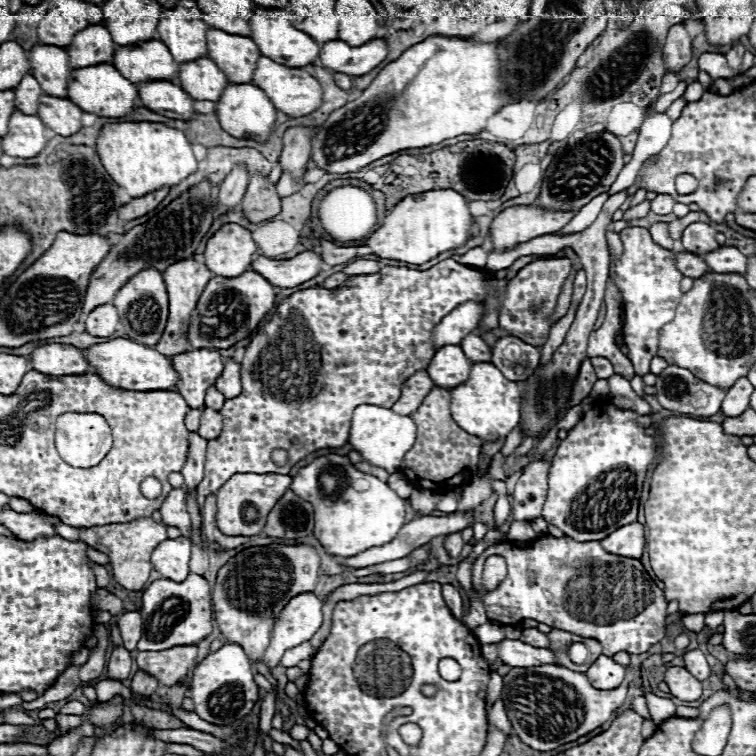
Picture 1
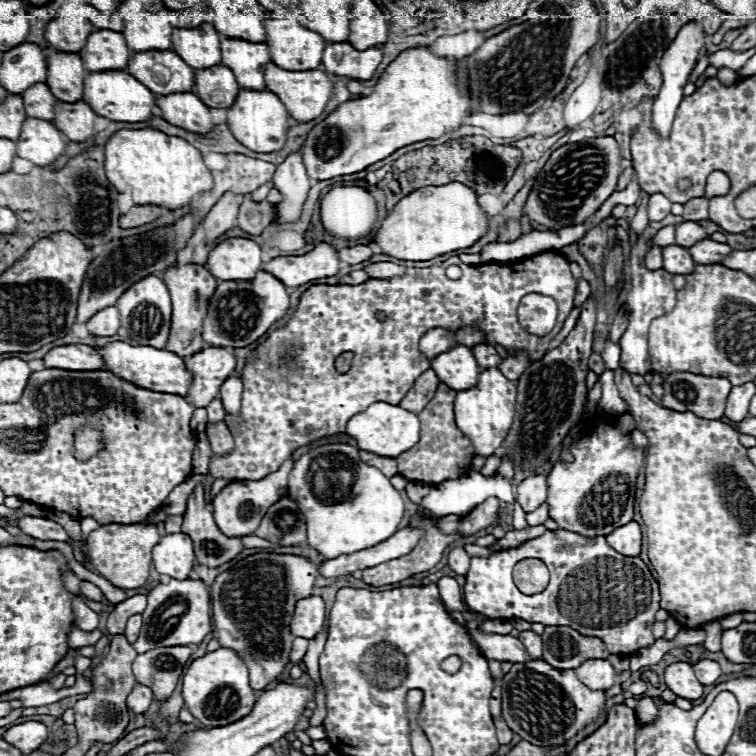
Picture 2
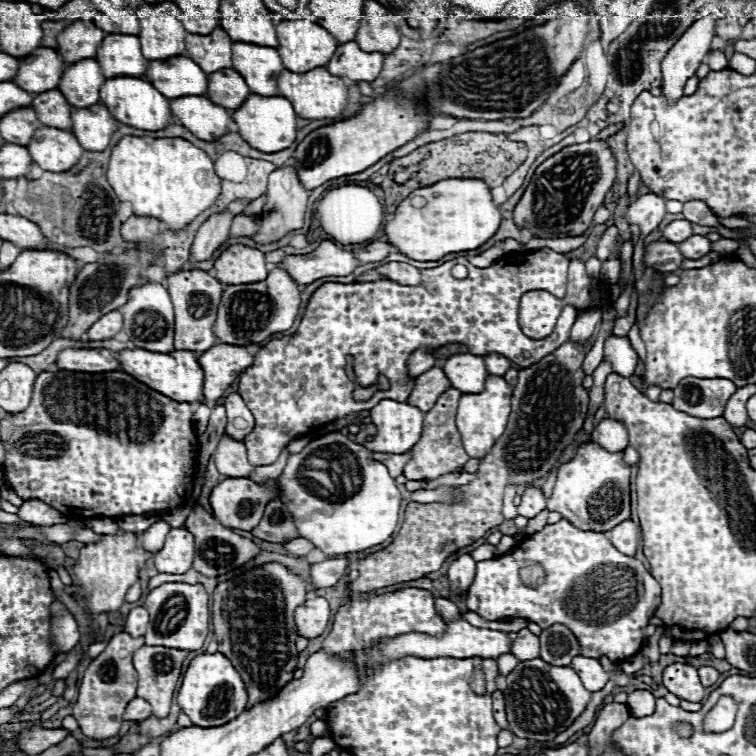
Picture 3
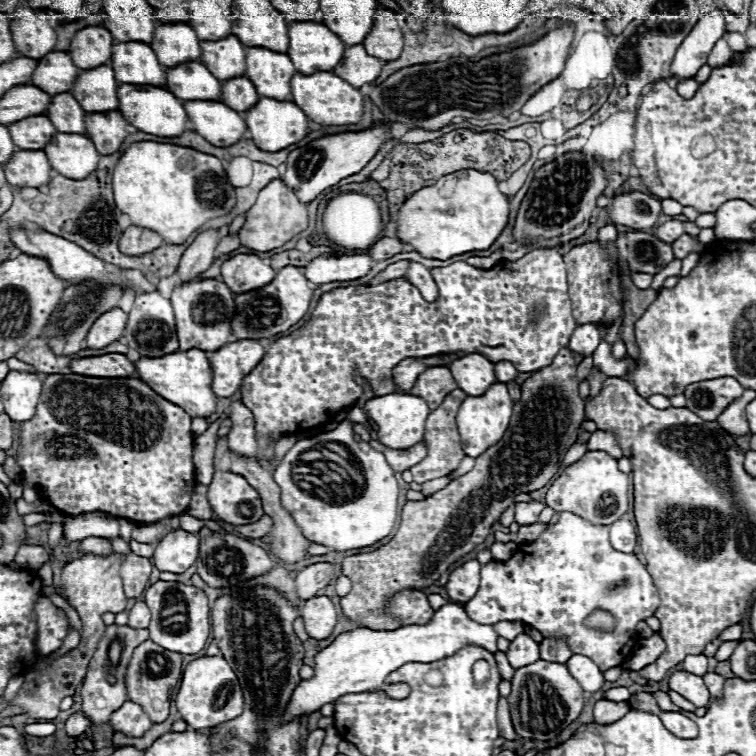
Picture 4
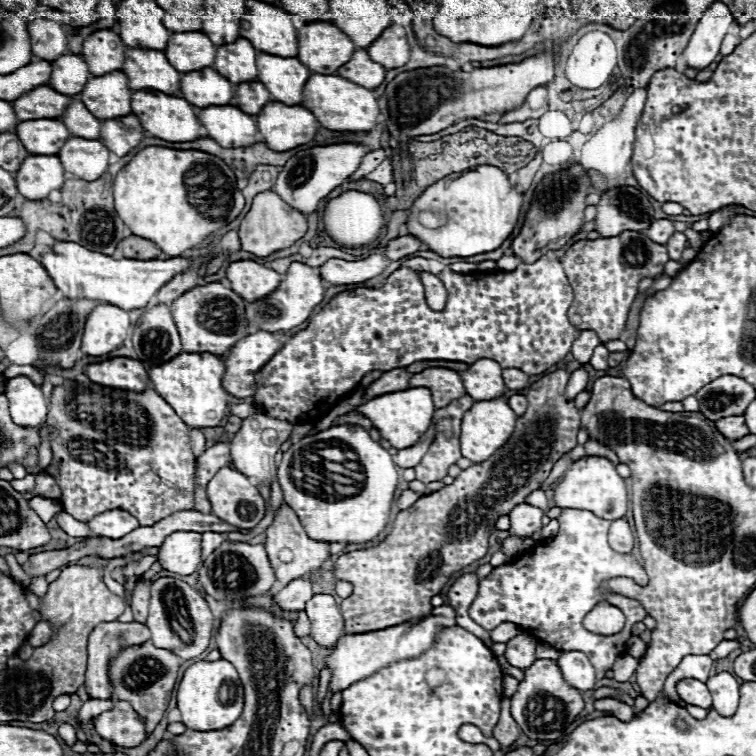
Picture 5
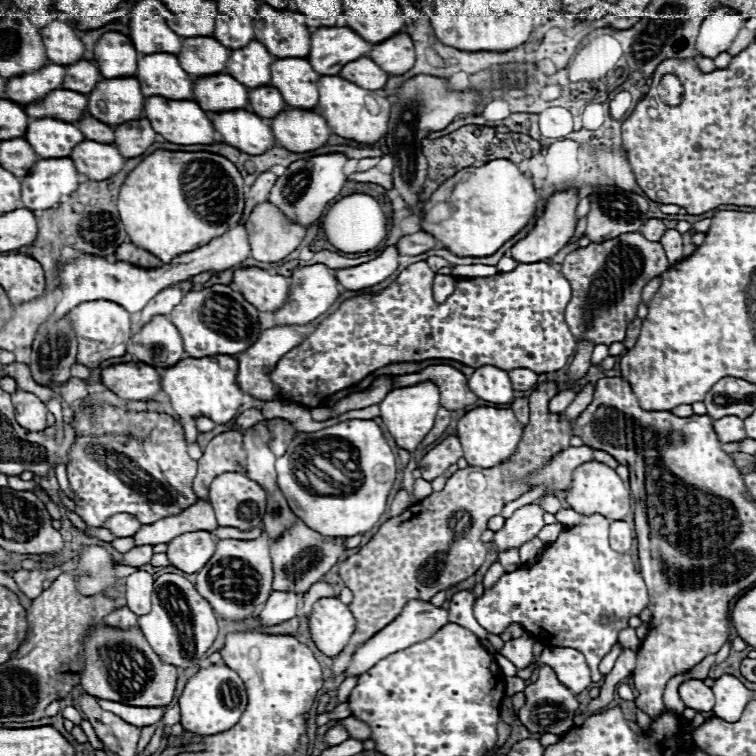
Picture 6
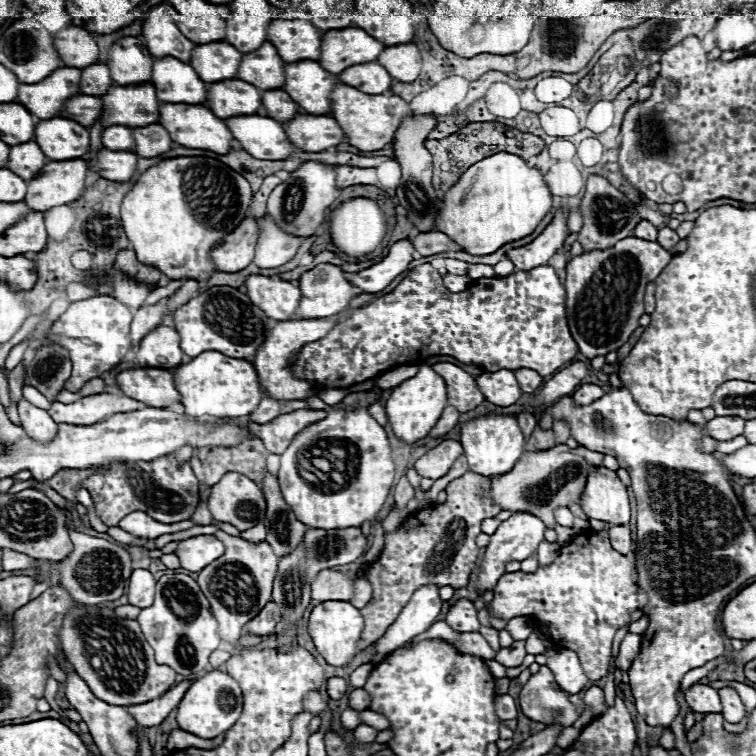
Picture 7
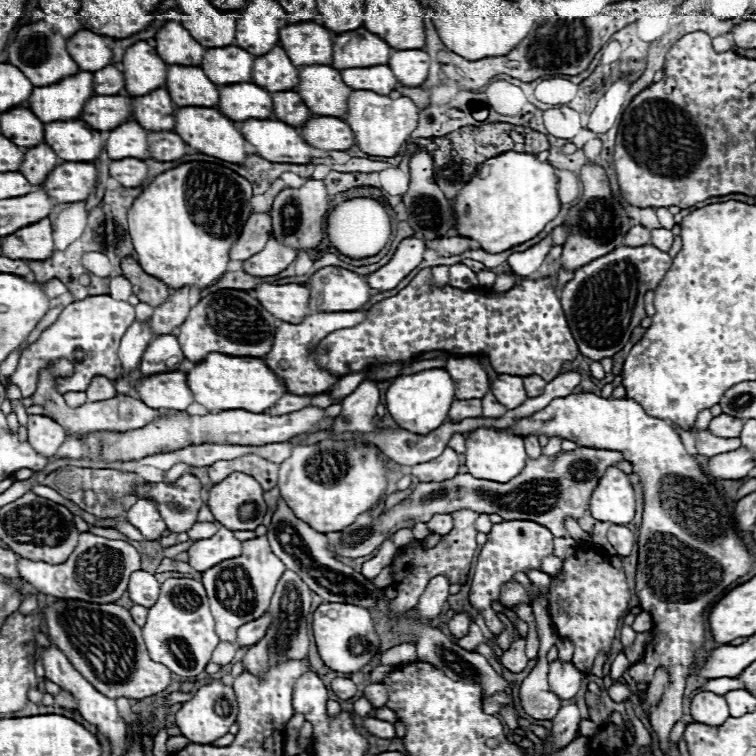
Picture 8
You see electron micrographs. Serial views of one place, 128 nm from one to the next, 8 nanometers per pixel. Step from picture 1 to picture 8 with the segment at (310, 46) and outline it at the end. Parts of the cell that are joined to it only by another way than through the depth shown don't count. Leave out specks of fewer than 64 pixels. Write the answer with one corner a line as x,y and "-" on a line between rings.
366,28
340,32
334,36
332,42
330,66
336,70
388,64
388,58
392,54
392,48

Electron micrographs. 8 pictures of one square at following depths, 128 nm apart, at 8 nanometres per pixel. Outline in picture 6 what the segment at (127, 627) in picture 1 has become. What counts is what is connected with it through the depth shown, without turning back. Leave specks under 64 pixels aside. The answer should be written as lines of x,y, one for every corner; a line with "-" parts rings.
138,570
132,576
128,576
126,582
126,600
128,600
128,608
136,614
136,616
144,616
150,612
150,594
152,594
152,574

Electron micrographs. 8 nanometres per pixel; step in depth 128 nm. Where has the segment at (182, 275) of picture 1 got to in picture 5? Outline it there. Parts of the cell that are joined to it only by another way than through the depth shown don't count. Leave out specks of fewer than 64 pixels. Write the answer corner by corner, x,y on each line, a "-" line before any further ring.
220,282
196,286
172,302
172,316
182,338
184,352
210,352
216,356
226,354
238,340
248,336
244,320
244,300

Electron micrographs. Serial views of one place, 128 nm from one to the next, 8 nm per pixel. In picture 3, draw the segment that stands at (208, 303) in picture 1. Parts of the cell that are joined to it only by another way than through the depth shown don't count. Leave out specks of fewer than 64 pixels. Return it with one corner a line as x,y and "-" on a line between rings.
274,268
262,282
230,284
224,288
212,332
224,344
236,344
236,346
258,344
274,332
288,330
296,320
300,302
302,300
298,284
282,268

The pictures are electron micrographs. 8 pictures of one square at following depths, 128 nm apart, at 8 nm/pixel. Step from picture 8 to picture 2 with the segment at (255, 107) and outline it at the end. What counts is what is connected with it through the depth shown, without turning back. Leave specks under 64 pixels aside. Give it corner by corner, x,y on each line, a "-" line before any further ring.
136,52
128,58
126,72
154,94
190,92
194,86
194,68
176,52

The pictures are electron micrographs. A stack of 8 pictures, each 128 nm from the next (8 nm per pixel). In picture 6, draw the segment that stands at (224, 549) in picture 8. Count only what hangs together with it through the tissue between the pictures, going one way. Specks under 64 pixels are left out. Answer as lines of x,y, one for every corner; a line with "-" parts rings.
186,532
168,542
166,556
174,568
186,574
194,574
200,572
200,568
204,568
204,564
212,558
214,546
216,544
212,542
210,532

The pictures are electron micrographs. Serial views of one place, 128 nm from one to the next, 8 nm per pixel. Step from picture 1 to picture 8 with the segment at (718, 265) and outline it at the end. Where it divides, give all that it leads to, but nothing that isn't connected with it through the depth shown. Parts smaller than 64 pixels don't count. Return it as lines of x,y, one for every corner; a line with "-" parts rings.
658,228
658,230
652,230
652,244
656,248
660,248
662,252
668,252
670,246
672,246
672,240
674,240
674,234
666,228

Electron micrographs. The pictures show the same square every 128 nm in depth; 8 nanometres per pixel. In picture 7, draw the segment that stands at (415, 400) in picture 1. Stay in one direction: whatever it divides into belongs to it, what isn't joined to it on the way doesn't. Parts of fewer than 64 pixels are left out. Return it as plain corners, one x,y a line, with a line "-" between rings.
438,362
434,364
436,374
440,374
446,382
448,392
448,404
454,406
458,412
474,410
480,402
484,402
482,392
476,386
474,376
464,372
460,366
450,362

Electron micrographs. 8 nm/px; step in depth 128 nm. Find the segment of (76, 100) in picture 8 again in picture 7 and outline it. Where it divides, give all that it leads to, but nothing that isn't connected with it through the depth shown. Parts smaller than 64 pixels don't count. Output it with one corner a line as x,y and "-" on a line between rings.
60,68
60,72
52,72
52,76
48,76
48,80
42,80
40,84
20,84
16,100
40,120
48,120
62,110
68,98
80,92
78,84
78,68

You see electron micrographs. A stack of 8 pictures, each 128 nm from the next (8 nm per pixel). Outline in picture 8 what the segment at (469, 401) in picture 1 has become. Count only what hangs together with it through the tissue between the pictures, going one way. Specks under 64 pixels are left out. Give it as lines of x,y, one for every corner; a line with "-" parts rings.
476,428
466,438
466,466
474,478
486,478
494,482
508,482
518,476
526,462
524,438
502,428

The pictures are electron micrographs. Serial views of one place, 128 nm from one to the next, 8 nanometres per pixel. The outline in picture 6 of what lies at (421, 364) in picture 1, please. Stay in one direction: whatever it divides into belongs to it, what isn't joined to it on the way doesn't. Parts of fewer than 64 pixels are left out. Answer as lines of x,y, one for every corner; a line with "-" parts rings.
425,261
416,262
402,270
398,278
380,294
360,294
344,300
336,312
326,316
308,338
304,338
296,348
292,348
292,352
288,352
288,356
280,358
280,364
276,364
272,384
280,388
280,400
316,408
320,406
320,398
358,384
370,372
388,364
446,358
472,368
490,364
506,372
512,368
528,368
542,374
564,368
568,358
574,354
578,340
570,334
564,322
564,308
570,302
572,288
558,268
546,262
518,264
516,270
508,274
496,274
490,278
458,278
454,294
448,296
444,304
434,302
434,276

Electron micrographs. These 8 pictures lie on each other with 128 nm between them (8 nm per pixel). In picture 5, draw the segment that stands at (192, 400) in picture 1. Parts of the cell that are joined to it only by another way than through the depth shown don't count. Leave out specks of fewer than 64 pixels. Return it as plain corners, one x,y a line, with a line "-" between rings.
258,331
236,342
228,356
222,356
226,372
222,376
222,388
236,396
248,398
256,392
254,374
282,348
280,336

